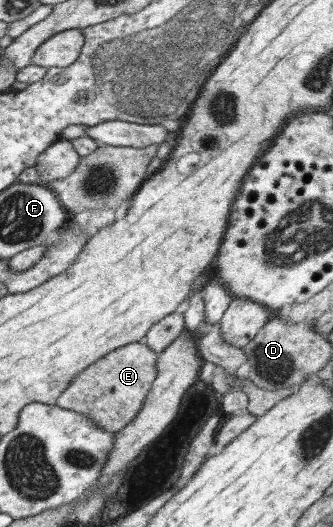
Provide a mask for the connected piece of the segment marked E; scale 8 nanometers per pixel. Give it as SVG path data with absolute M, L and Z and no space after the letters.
M142 341L112 350L112 353L107 353L76 374L68 387L60 393L55 406L80 413L92 419L99 428L115 433L132 422L132 418L142 408L145 394L156 377L156 358L157 354L152 353Z

